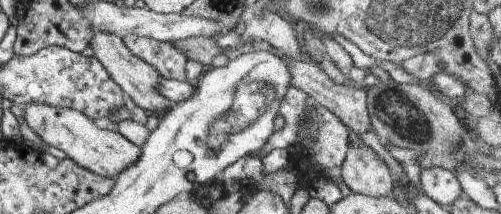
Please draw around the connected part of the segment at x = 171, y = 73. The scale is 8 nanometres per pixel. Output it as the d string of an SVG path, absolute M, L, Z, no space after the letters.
M130 34L122 38L127 48L146 63L153 65L165 79L185 81L187 58L171 43Z

